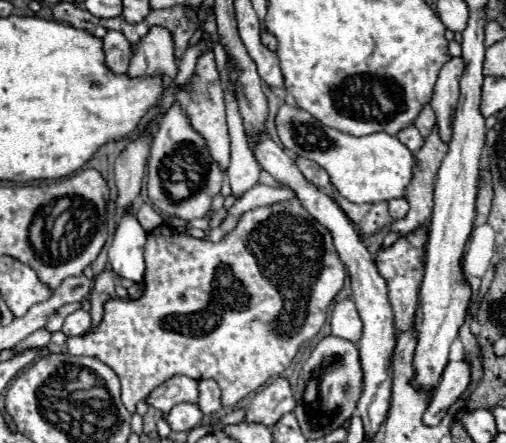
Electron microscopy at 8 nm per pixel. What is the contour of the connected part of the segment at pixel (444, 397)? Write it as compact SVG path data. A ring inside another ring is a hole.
M460 359L460 361L450 361L442 373L440 385L436 387L432 401L428 403L428 409L424 413L424 425L438 425L442 417L446 415L448 407L466 391L470 385L470 363Z

